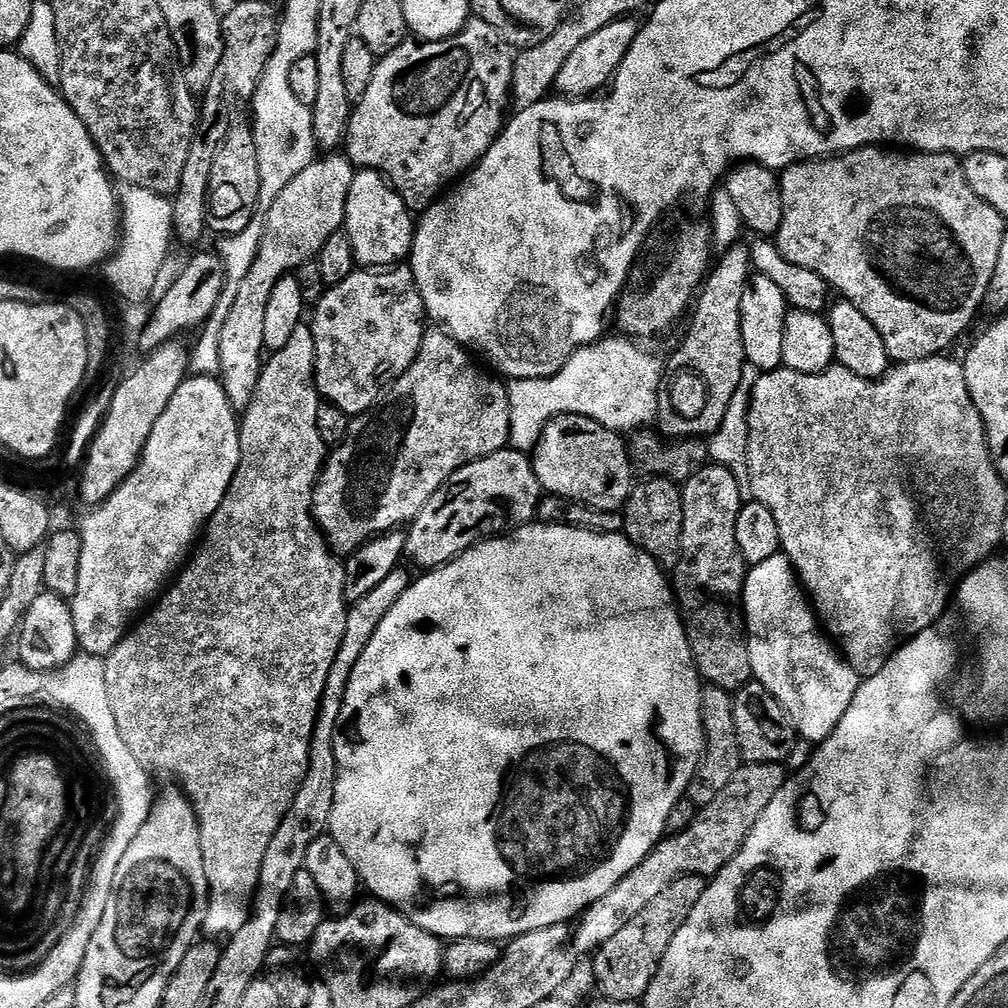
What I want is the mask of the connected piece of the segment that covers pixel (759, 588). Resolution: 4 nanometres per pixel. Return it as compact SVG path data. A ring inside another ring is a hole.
M787 555L770 556L749 567L742 611L755 679L782 702L799 735L811 742L825 740L854 702L862 676L826 635Z

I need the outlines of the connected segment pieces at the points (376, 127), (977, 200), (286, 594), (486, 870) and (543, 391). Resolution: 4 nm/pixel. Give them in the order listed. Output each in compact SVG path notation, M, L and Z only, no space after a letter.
M472 18L464 25L462 31L455 32L453 36L447 36L441 40L426 40L423 42L416 38L409 38L404 43L399 44L394 51L383 53L379 57L374 70L374 78L370 80L370 86L366 86L364 93L355 101L352 116L348 120L346 155L353 165L360 168L381 170L386 176L391 178L391 181L399 188L401 193L407 194L409 197L432 195L432 197L435 197L437 194L443 193L453 182L459 181L469 169L475 166L488 153L490 146L496 141L497 136L500 135L506 123L504 111L510 108L512 75L514 74L516 58L514 48L508 45L507 38L499 31L503 32L495 23L489 20Z
M863 146L839 154L828 154L823 158L800 158L787 165L780 176L784 202L782 226L776 231L774 243L780 253L795 264L802 264L820 272L834 287L841 288L843 295L855 300L861 310L871 317L882 333L891 355L897 361L925 360L927 356L944 354L948 347L967 330L976 316L976 311L988 298L988 287L994 278L994 266L998 266L998 254L1002 250L1002 238L1006 235L1004 228L1005 213L996 209L979 191L970 187L967 179L960 178L953 184L944 184L948 172L958 168L953 157L939 152L922 152L919 150L897 150L892 146Z
M302 326L294 330L290 342L275 349L267 357L260 373L260 381L250 399L252 401L248 404L248 413L245 416L243 413L240 424L238 470L234 474L230 490L226 490L226 498L222 498L222 506L218 506L218 510L208 521L206 531L198 547L191 553L186 567L155 601L156 609L124 633L116 647L107 653L104 666L104 684L108 687L115 727L120 727L120 732L124 735L123 743L129 744L140 762L147 765L153 773L165 772L168 776L181 776L188 783L187 795L194 801L198 813L202 858L208 875L208 909L204 915L203 931L212 936L224 936L223 938L231 938L238 930L242 930L242 926L248 921L248 913L252 910L252 902L258 891L262 858L266 858L270 838L274 838L288 807L294 802L294 794L308 769L310 742L320 713L320 699L324 693L326 678L330 678L330 666L334 666L334 658L338 658L338 648L342 646L342 638L346 634L346 620L350 609L350 585L345 561L340 561L335 556L337 553L330 547L313 511L316 482L324 470L324 461L330 455L330 444L327 444L329 441L326 433L320 429L322 392L318 387L316 338L311 327Z
M528 522L528 523L525 523L525 524L524 524L524 525L523 525L523 526L520 526L520 527L517 527L517 528L520 528L520 529L518 529L518 530L517 530L517 532L512 532L512 533L510 533L510 534L509 534L509 536L500 536L500 535L497 535L497 536L496 536L496 537L495 537L495 538L492 538L492 539L496 539L496 538L497 538L497 540L492 540L492 539L489 539L489 540L488 540L488 541L487 541L487 542L477 542L477 543L475 543L475 544L473 544L473 545L472 545L472 547L471 547L471 548L468 548L468 549L467 549L467 550L466 550L466 551L464 551L464 552L462 552L462 553L460 553L460 555L459 555L459 556L457 556L457 557L456 557L456 559L455 559L455 560L449 560L449 561L448 561L448 563L447 563L447 564L442 564L442 565L440 565L440 567L439 567L439 568L433 568L433 569L431 569L431 570L428 570L428 571L425 571L425 572L424 572L424 573L423 573L423 575L422 575L422 576L424 576L424 577L422 577L422 578L421 578L421 580L420 580L420 577L419 577L419 578L416 578L416 579L413 579L413 581L412 581L412 584L411 584L411 586L410 586L410 587L409 587L409 588L408 588L408 589L407 589L407 590L406 590L406 594L402 594L402 598L398 598L398 602L394 602L394 610L390 610L390 614L386 614L386 618L382 618L382 626L378 626L378 630L374 630L374 638L370 638L370 646L366 646L366 651L364 651L364 652L363 652L363 653L362 653L362 658L358 658L358 666L354 666L354 674L350 674L350 686L349 686L349 687L348 687L348 689L347 689L347 690L346 690L346 698L345 698L345 699L344 699L344 705L343 705L343 706L342 706L342 714L341 714L341 715L340 715L340 722L341 722L341 725L342 725L342 727L341 727L341 728L340 728L340 729L339 729L339 732L338 732L338 735L337 735L337 738L336 738L336 785L335 785L335 786L333 786L333 787L332 787L332 816L331 816L331 818L330 818L330 819L328 819L328 828L329 828L329 829L330 829L330 835L331 835L331 836L332 836L332 837L334 837L334 838L335 838L335 839L336 839L336 840L337 840L337 842L339 842L339 843L340 843L340 845L341 845L341 846L342 846L342 848L343 848L343 849L344 849L344 850L346 850L346 854L347 854L347 855L348 855L348 857L349 857L349 858L351 858L351 859L352 859L352 860L353 860L353 861L354 861L354 862L355 862L355 864L356 864L356 871L357 871L357 872L359 872L359 874L360 874L360 878L361 878L361 881L362 881L362 884L363 884L363 887L364 887L364 888L365 888L365 889L367 889L367 888L369 888L369 890L370 890L370 891L372 891L372 892L369 892L369 893L372 893L372 894L375 894L375 895L376 895L376 896L377 896L377 897L379 897L379 899L381 899L381 900L383 900L383 901L385 901L385 902L387 902L387 903L389 903L389 904L391 904L391 905L393 905L393 906L408 906L408 905L404 905L404 904L416 904L416 903L418 903L418 902L419 902L419 900L420 900L420 916L419 916L419 915L418 915L418 922L419 922L419 923L420 923L420 925L422 925L422 926L423 926L423 928L427 928L427 929L428 929L428 931L430 931L430 932L433 932L433 933L435 933L435 934L436 934L436 935L438 935L438 936L440 936L440 937L442 937L442 938L455 938L455 937L458 937L458 936L480 936L480 937L481 937L481 938L483 938L483 940L495 940L495 941L497 941L497 942L507 942L507 941L509 941L509 940L511 940L511 939L512 939L512 937L513 937L513 936L521 936L521 935L522 935L522 934L523 934L523 933L524 933L524 932L529 932L529 931L530 931L530 930L538 930L538 929L539 929L539 928L541 928L541 927L542 927L542 926L546 926L546 925L550 925L550 924L559 924L559 923L563 923L563 922L564 922L564 921L567 921L567 920L568 920L568 919L570 919L570 918L568 918L568 917L570 917L570 916L572 916L572 918L574 918L574 917L577 917L577 916L578 916L578 915L579 915L579 914L580 914L580 913L581 913L581 912L583 912L583 911L584 911L584 909L586 909L586 908L589 908L589 906L590 906L590 905L591 905L591 904L592 904L592 903L594 903L594 902L595 902L595 900L597 900L597 899L598 899L598 898L600 898L600 897L602 897L602 896L604 896L604 895L606 895L606 893L607 893L607 892L609 892L609 891L610 891L610 890L612 890L612 889L613 889L613 888L614 888L614 886L616 886L616 885L617 885L617 884L618 884L618 882L620 882L620 881L621 881L621 880L622 880L622 878L626 878L626 874L630 874L630 870L634 870L634 866L638 866L638 862L642 862L642 861L643 861L643 860L644 860L644 859L646 859L646 857L648 857L648 855L650 855L650 853L652 853L652 850L653 850L653 848L655 848L655 847L656 847L656 845L657 845L657 844L659 844L659 843L660 843L660 841L661 841L661 840L663 840L663 839L664 839L664 837L665 837L665 835L666 835L666 833L667 833L667 832L668 832L668 831L669 831L669 827L668 827L668 819L669 819L669 818L670 818L670 814L671 814L671 813L672 813L672 810L673 810L673 809L674 809L674 807L675 807L675 806L676 806L676 804L677 804L677 802L679 802L679 800L681 800L681 798L682 798L682 797L683 797L683 796L684 796L684 795L685 795L685 792L684 792L684 787L686 787L686 786L687 786L687 784L688 784L688 787L689 787L689 785L691 785L691 784L692 784L692 783L693 783L693 780L694 780L694 777L695 777L695 775L696 775L696 773L697 773L697 771L698 771L698 765L699 765L699 763L700 763L700 761L701 761L701 759L702 759L702 753L703 753L703 752L704 752L704 751L705 751L705 746L704 746L704 723L703 723L703 722L702 722L702 677L701 677L701 674L700 674L700 670L699 670L699 668L697 668L697 666L696 666L696 658L695 658L695 656L693 656L693 654L692 654L692 642L691 642L691 639L690 639L690 632L689 632L689 629L688 629L688 628L687 628L687 627L686 627L686 624L685 624L685 621L684 621L684 620L683 620L683 619L682 619L682 612L681 612L681 609L680 609L680 608L679 608L679 607L678 607L678 600L677 600L677 597L676 597L676 596L675 596L675 595L674 595L674 588L673 588L673 585L672 585L672 584L671 584L671 583L670 583L670 580L669 580L669 577L668 577L668 580L667 580L667 578L666 578L666 577L664 577L664 572L663 572L663 570L662 570L662 569L660 569L660 564L659 564L659 562L658 562L658 561L656 561L656 560L659 560L659 559L657 559L657 557L656 557L656 556L655 556L655 555L653 555L653 553L652 553L652 552L650 552L650 551L649 551L649 550L648 550L648 548L646 548L646 547L644 547L644 546L641 546L641 545L640 545L640 544L639 544L639 543L637 543L637 541L636 541L636 540L635 540L635 539L632 539L632 538L629 538L629 537L628 537L628 536L627 536L627 535L625 535L625 536L626 536L626 537L624 537L624 536L619 536L619 534L618 534L618 533L616 533L616 532L595 532L595 530L594 530L594 529L592 529L592 528L579 528L579 526L578 526L578 525L576 525L576 524L560 524L560 523L561 523L561 522L539 522L539 523L540 523L540 524L536 524L536 523L537 523L537 522Z
M600 338L595 342L586 343L580 347L569 360L555 369L553 376L528 376L525 380L516 380L507 385L510 406L512 407L512 434L511 447L521 450L535 449L540 440L542 430L555 416L563 412L579 410L589 414L595 414L603 418L609 425L617 429L640 427L656 416L656 411L662 408L662 360L651 356L644 348L639 348L637 341L632 338L620 338L624 340L608 340Z

